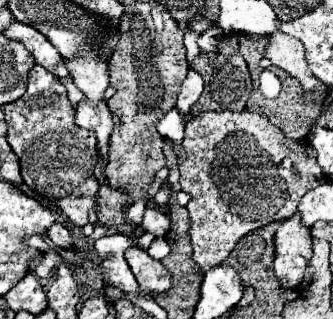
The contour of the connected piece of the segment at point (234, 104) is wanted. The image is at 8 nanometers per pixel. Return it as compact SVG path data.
M227 34L221 40L221 54L219 60L215 64L209 64L207 54L201 54L195 62L193 68L203 76L205 80L205 90L201 94L201 98L191 106L191 116L197 116L199 112L207 112L207 110L229 110L229 112L239 112L245 110L245 102L249 100L251 94L251 76L249 76L249 68L239 52L237 46L237 36L235 34Z

